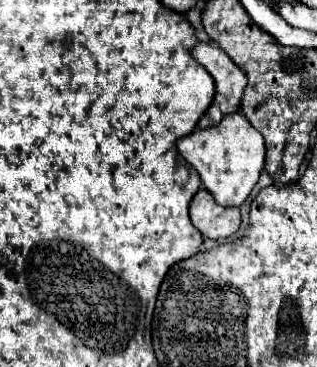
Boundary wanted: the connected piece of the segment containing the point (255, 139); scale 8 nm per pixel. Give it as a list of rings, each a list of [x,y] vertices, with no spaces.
[[[241,112],[223,116],[217,126],[195,128],[177,142],[177,150],[199,172],[201,182],[221,206],[241,206],[257,184],[265,164],[263,136]]]

